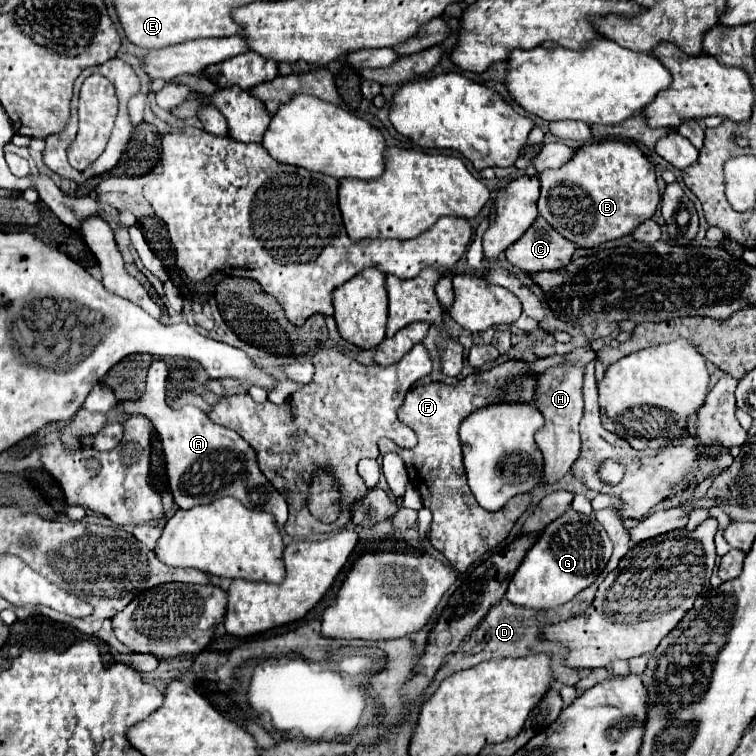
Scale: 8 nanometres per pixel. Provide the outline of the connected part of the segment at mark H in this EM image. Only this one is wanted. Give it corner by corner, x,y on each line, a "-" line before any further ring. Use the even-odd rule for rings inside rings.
558,365
540,373
540,383
536,387
536,407
542,411
546,425
536,433
536,443
546,461
546,481
558,481
578,459
580,455
580,437
578,437
578,423
582,419
582,375
584,367
574,365

